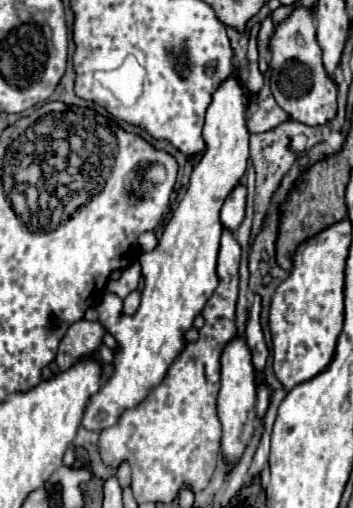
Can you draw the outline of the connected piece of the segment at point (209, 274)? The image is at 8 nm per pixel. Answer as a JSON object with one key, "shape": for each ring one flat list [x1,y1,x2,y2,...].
{"shape":[[234,73,234,77,218,87,206,111,206,151,190,175,186,197,164,227,158,247,140,255,144,289,138,311,134,315,112,315,112,297,104,297,96,307,102,325,114,335,118,347,114,349,114,371,98,393,90,397,82,427,102,431,116,425,126,409,134,409,146,401,150,391,166,377,172,361,186,347,186,331,192,329,196,315,218,287,216,257,222,233,220,207,246,171,248,139,246,89,236,81]]}

